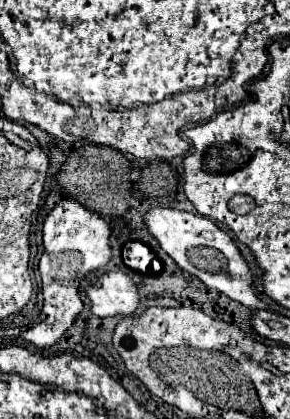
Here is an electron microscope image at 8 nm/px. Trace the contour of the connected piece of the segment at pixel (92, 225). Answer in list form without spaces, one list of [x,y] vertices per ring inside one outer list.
[[[67,199],[57,203],[45,217],[43,247],[45,251],[39,259],[43,321],[35,325],[31,331],[27,331],[28,327],[20,333],[23,339],[35,343],[37,347],[53,345],[71,327],[71,323],[83,309],[83,303],[79,297],[79,281],[87,277],[89,273],[107,265],[107,261],[111,259],[109,225],[105,225],[105,221],[97,213],[85,209],[81,203]]]

